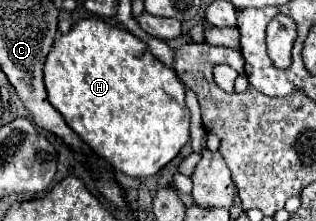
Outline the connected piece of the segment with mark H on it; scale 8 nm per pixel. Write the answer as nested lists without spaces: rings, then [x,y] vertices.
[[[100,17],[80,19],[66,35],[60,35],[44,63],[48,101],[64,117],[68,127],[116,171],[144,179],[168,165],[190,139],[190,113],[184,103],[184,85],[178,75],[162,65],[142,39],[112,27]]]

